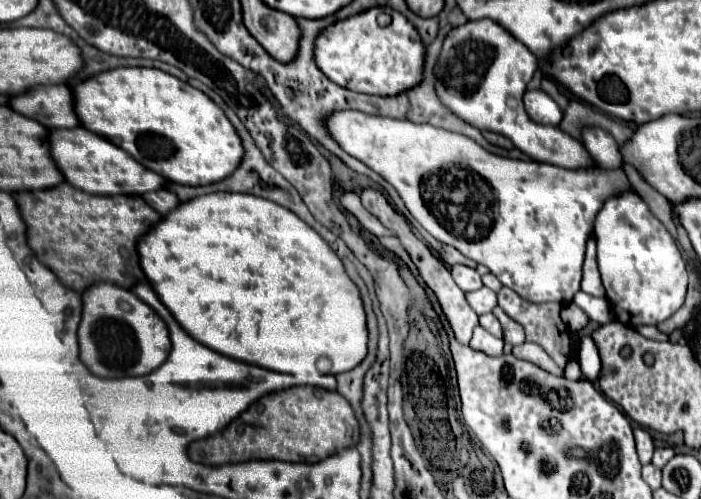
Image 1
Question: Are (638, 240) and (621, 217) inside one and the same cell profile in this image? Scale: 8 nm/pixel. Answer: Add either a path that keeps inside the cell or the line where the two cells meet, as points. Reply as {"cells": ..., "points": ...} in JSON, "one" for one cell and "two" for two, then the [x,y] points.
{"cells":"one","points":[[630,235]]}

